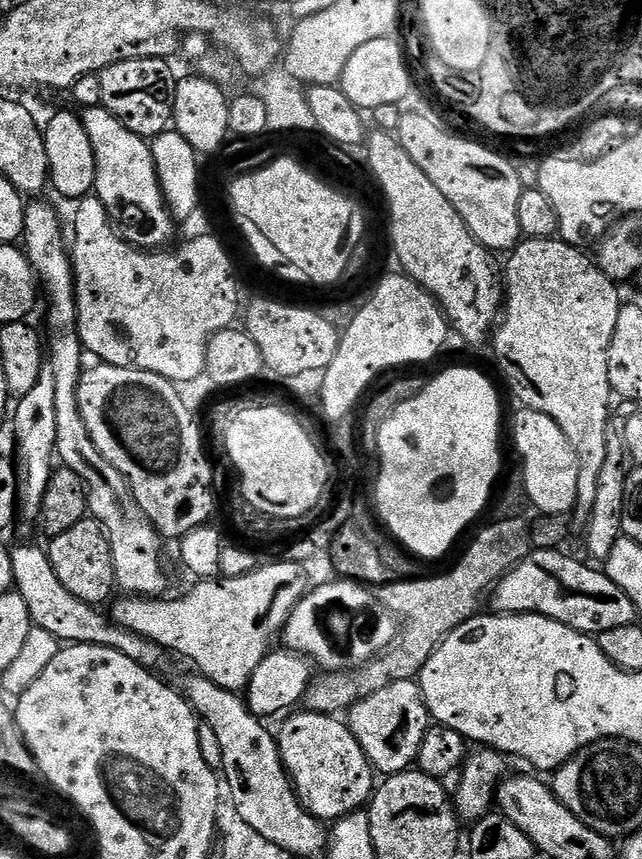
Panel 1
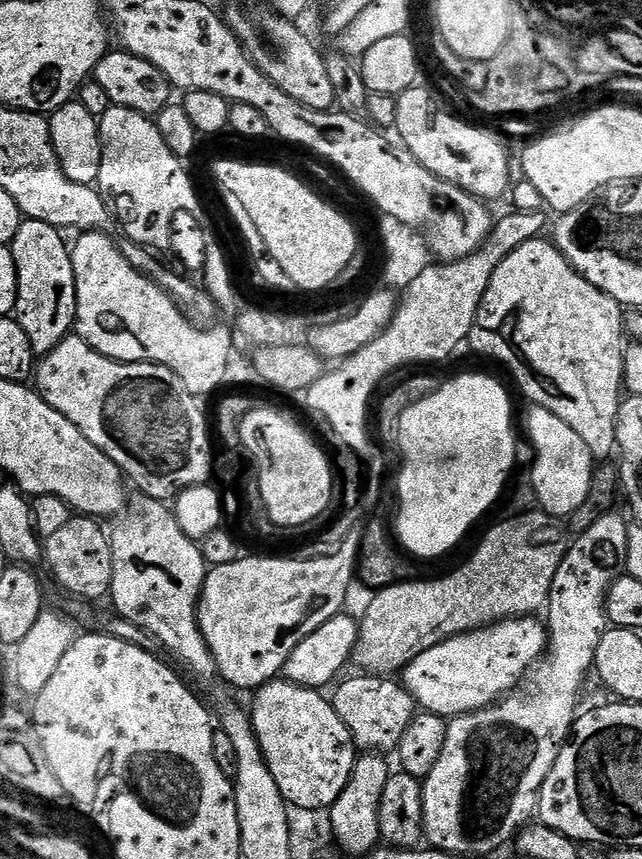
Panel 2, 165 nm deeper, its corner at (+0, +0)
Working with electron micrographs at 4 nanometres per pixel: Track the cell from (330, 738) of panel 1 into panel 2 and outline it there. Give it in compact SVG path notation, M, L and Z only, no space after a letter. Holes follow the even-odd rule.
M283 678L263 684L254 696L252 728L282 798L294 807L328 810L350 782L358 757L350 730L333 710L331 699L315 688L303 688Z

